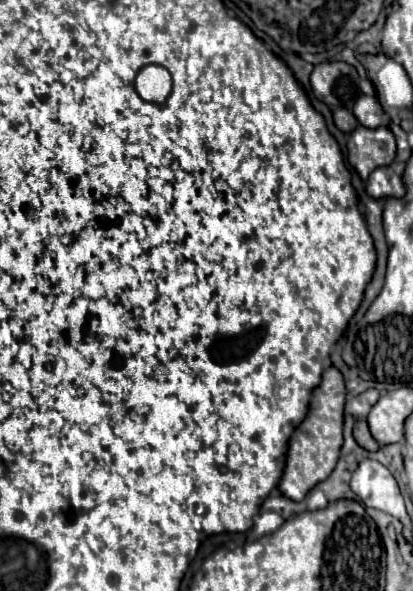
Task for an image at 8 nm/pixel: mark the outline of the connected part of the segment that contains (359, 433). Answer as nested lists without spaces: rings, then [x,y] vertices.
[[[364,418],[356,420],[356,424],[354,424],[354,438],[356,438],[356,442],[358,442],[364,450],[370,450],[370,452],[378,450],[378,444],[376,444],[374,438],[370,436],[370,430],[368,430],[368,424],[366,424]]]

